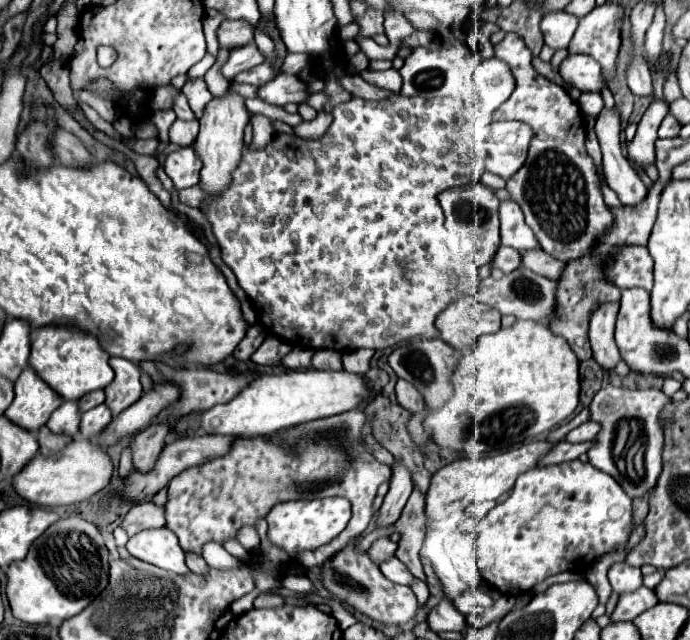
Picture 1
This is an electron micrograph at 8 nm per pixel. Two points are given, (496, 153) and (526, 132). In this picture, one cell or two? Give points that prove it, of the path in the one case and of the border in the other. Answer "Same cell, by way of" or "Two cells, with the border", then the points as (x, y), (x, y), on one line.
Same cell, by way of (514, 147)

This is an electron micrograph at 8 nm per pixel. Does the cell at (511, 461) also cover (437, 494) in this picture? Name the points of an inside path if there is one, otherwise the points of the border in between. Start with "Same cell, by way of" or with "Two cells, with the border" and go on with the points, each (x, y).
Same cell, by way of (483, 486), (450, 489)

